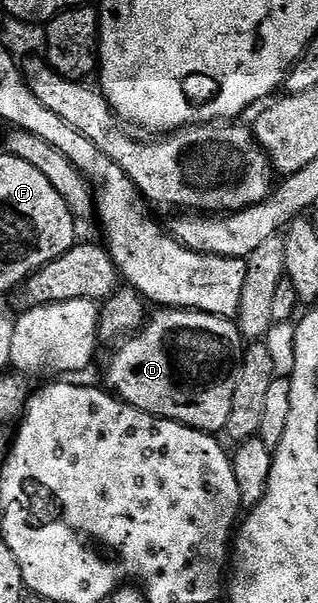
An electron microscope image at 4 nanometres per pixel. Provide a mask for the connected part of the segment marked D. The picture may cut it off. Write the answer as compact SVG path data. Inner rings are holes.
M159 309L155 312L156 315L152 319L150 316L146 325L122 340L124 343L108 361L107 379L111 382L110 390L130 407L158 415L160 419L172 419L198 431L222 432L229 421L229 409L233 409L235 369L245 347L238 322L207 312L198 312L196 315L191 310Z

